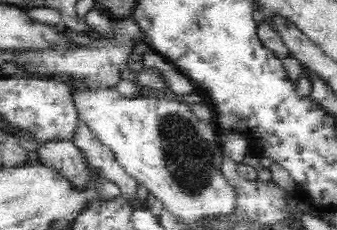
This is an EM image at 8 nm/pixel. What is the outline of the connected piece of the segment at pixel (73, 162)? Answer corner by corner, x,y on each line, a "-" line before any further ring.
73,140
46,141
38,145
37,153
45,165
56,166
73,181
73,185
84,185
86,179
90,177
90,172
84,164
84,155
81,149
74,145

